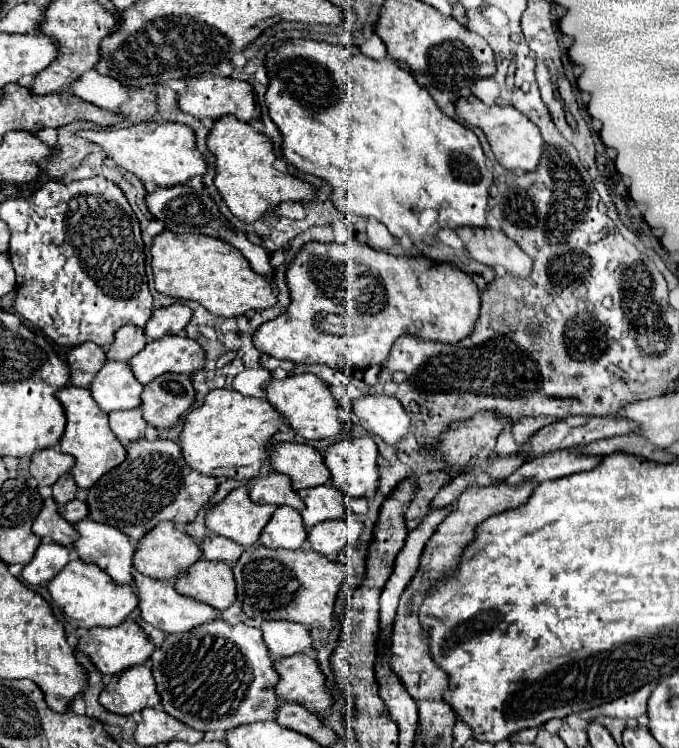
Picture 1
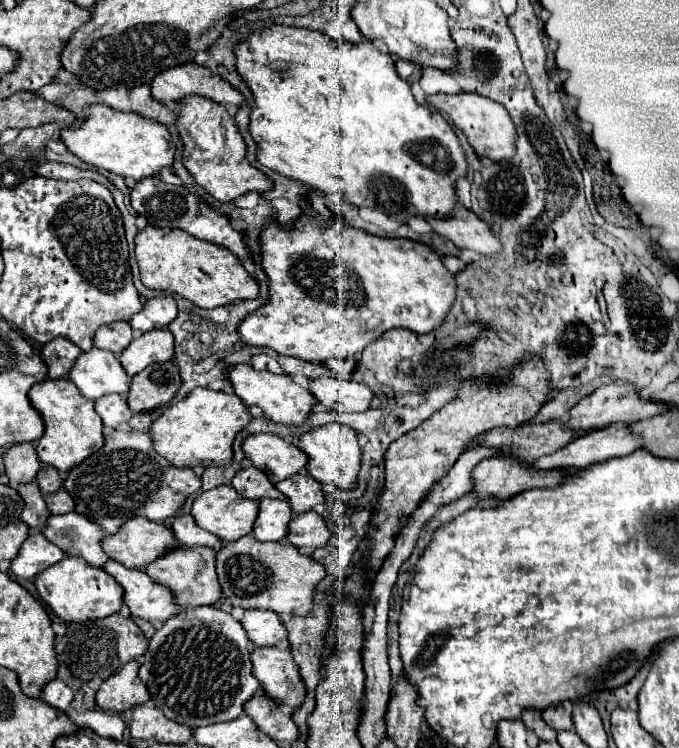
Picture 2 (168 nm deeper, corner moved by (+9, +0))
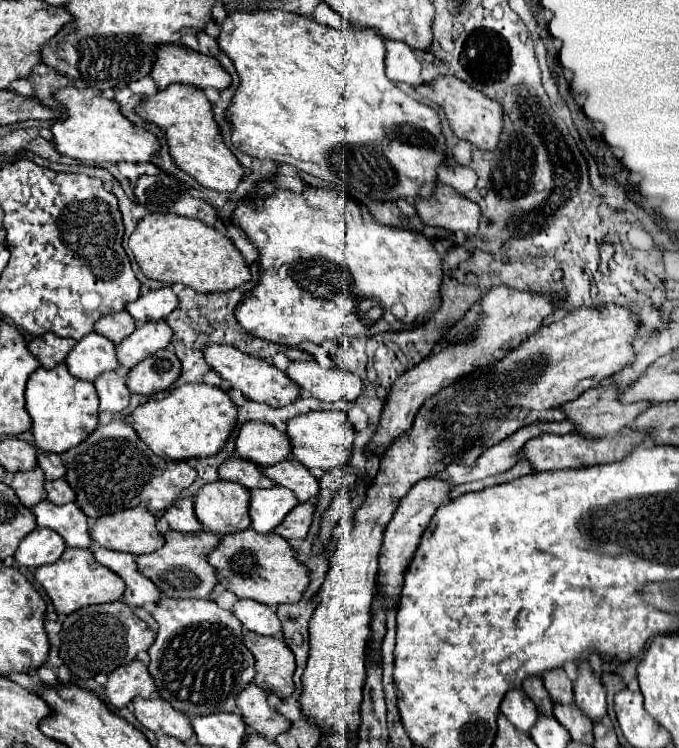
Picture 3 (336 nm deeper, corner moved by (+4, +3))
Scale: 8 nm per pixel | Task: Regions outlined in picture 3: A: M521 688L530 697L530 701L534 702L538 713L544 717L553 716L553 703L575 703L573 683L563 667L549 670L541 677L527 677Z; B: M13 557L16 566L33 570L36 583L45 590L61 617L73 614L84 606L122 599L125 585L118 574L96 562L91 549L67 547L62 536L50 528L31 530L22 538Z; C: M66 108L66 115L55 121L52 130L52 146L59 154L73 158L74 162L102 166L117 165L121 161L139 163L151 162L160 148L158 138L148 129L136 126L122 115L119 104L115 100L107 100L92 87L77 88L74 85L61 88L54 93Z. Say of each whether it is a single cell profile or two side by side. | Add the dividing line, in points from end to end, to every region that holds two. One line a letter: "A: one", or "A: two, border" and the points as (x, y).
A: two, border (541, 677), (542, 684), (547, 689), (553, 702)
B: two, border (66, 546), (55, 561), (39, 565), (33, 570)
C: one

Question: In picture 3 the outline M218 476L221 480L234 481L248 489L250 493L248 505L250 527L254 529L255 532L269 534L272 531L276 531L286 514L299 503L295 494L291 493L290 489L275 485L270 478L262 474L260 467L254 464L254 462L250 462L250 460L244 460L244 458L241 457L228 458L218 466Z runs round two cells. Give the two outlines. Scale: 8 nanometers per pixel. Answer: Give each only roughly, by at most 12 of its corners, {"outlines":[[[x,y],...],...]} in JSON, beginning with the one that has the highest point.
{"outlines":[[[231,457],[218,466],[221,480],[246,489],[275,483],[250,460]],[[248,489],[250,527],[276,531],[299,503],[290,489]]]}

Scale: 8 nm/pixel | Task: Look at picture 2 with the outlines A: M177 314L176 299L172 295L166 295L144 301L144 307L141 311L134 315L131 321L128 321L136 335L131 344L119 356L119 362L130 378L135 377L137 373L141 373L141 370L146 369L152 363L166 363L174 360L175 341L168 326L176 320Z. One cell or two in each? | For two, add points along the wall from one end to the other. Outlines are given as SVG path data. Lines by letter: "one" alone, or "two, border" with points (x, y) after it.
A: two, border (167, 328), (160, 327), (136, 334)

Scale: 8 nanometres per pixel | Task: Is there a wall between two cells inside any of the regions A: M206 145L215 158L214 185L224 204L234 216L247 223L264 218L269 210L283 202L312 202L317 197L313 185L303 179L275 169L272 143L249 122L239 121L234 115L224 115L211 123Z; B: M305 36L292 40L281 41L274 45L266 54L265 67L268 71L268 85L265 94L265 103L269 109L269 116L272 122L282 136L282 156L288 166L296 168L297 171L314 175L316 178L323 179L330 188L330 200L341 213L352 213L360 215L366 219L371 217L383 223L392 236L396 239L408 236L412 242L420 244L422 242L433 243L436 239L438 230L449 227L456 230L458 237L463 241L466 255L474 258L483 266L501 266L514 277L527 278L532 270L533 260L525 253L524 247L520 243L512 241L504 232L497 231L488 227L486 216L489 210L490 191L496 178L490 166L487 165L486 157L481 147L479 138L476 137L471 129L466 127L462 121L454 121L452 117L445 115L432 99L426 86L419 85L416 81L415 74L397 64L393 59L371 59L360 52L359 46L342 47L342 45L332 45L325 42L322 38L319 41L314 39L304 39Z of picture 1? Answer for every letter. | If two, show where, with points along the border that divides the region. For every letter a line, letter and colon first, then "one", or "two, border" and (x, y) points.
A: one
B: two, border (486, 226), (475, 227), (467, 225), (454, 229)

